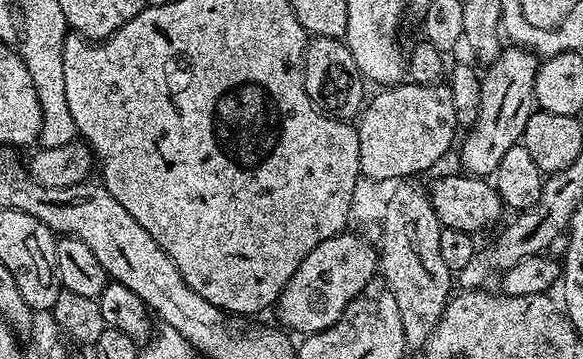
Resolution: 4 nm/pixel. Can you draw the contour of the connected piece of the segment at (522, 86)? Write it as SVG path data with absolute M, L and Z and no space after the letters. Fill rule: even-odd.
M510 45L508 48L502 49L501 55L496 58L495 61L488 63L484 67L483 73L481 74L481 99L479 100L479 116L475 120L473 126L468 127L465 139L462 137L459 142L459 150L461 146L461 166L460 169L466 174L474 176L491 176L499 168L499 160L503 160L504 154L509 149L520 143L521 137L523 136L523 128L527 128L527 120L531 120L534 109L537 106L537 97L535 96L535 76L537 75L537 67L539 65L538 55L534 54L532 50L526 50L524 46Z

